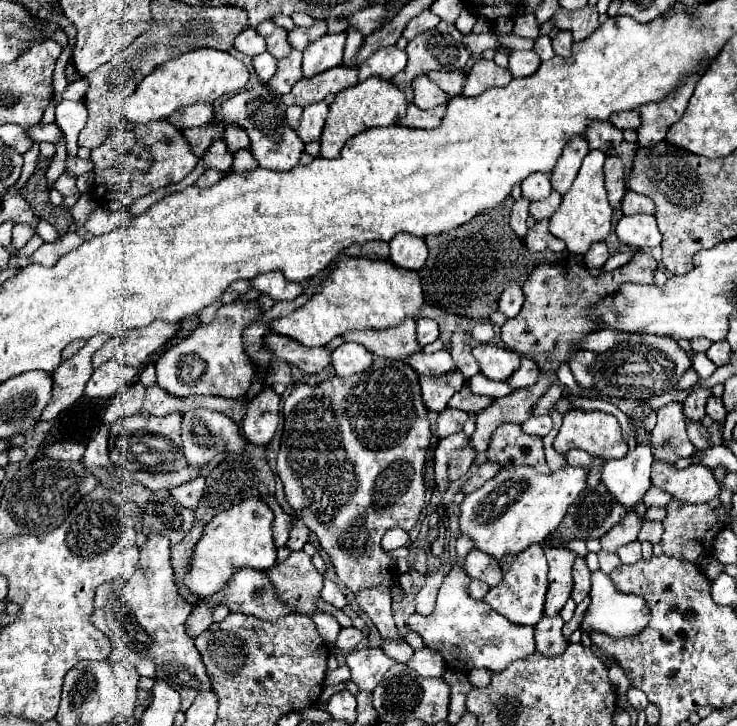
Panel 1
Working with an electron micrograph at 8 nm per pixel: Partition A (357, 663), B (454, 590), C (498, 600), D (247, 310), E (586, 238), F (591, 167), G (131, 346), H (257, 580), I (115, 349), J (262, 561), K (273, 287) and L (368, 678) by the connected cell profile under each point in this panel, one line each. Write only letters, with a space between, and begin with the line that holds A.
A L
B
C
D
E F
G
H
I
J
K

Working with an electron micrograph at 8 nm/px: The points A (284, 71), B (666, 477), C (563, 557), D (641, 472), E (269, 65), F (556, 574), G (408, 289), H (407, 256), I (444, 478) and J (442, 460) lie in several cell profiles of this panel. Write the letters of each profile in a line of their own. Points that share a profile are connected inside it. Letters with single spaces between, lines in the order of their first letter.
A
B
C F
D
E
G
H
I J

